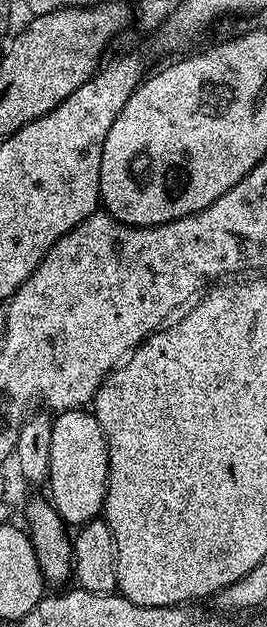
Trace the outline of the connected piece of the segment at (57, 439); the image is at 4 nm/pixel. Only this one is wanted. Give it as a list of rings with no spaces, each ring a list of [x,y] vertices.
[[[91,410],[61,411],[53,418],[46,490],[52,506],[64,518],[65,524],[73,528],[83,527],[103,512],[108,492],[108,442]]]

